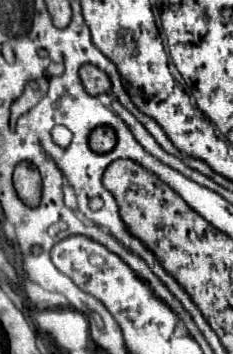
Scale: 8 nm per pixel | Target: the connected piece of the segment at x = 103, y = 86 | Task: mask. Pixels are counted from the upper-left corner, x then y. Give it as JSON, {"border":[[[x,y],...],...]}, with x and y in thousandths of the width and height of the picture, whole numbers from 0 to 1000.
{"border":[[[352,184],[352,195],[343,195],[343,223],[352,223],[361,251],[369,251],[386,268],[464,263],[472,246],[481,246],[464,212],[455,212],[438,195],[421,195],[412,184]]]}

